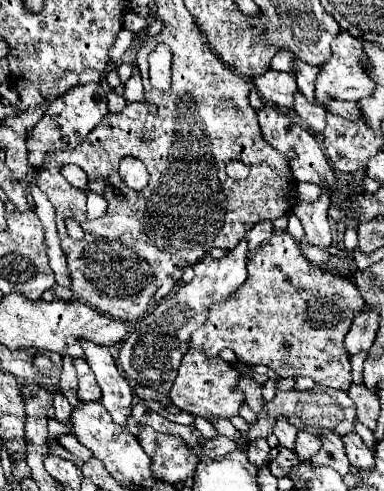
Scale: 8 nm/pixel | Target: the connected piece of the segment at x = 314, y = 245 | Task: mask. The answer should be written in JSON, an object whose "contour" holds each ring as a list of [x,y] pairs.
{"contour":[[[323,189],[319,201],[315,203],[297,203],[293,213],[301,219],[305,235],[299,241],[301,253],[317,265],[325,265],[329,261],[327,247],[331,245],[331,227],[327,219],[327,209],[331,207],[331,197]]]}

